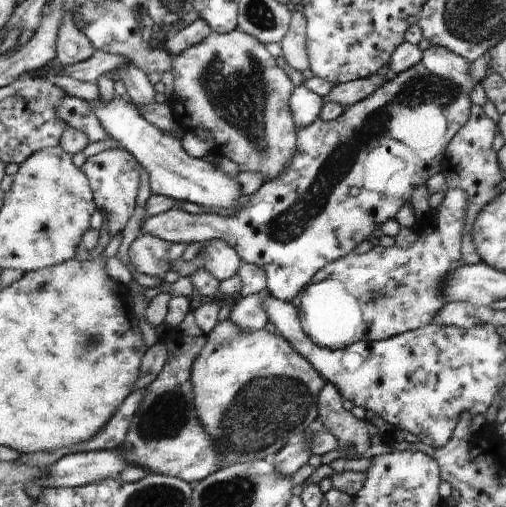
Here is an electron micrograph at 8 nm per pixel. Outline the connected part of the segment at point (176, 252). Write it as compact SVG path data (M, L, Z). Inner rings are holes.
M140 233L128 249L130 264L141 274L162 278L170 262L176 260L187 245L188 243L172 244L152 234Z

